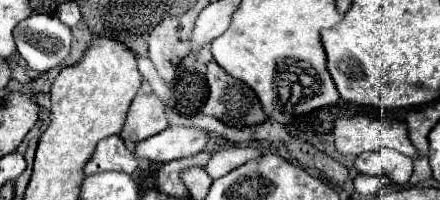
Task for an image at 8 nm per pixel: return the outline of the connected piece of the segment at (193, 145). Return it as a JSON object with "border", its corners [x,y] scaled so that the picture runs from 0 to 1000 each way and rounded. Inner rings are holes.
{"border":[[[395,625],[364,655],[350,685],[336,685],[309,715],[309,785],[341,795],[355,815],[382,815],[414,785],[436,785],[473,725],[477,675],[445,635]]]}

